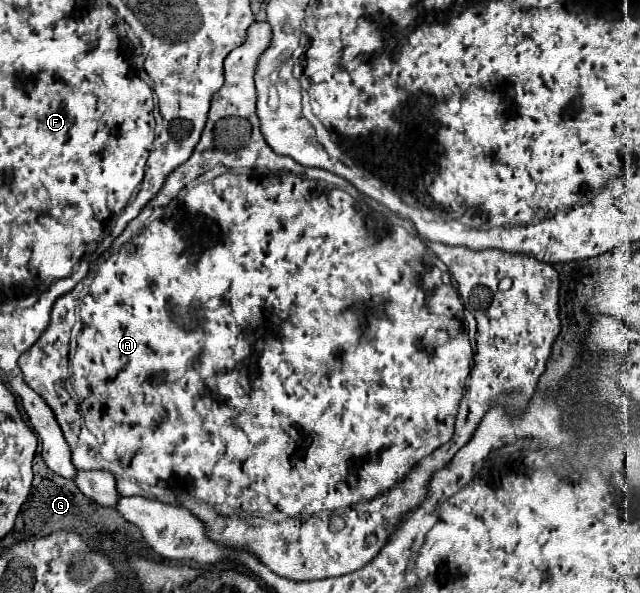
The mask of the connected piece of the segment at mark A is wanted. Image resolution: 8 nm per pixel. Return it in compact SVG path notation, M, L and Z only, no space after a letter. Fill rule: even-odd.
M255 22L255 24L253 24L253 26L249 26L249 34L247 34L247 36L245 36L245 42L243 42L243 44L241 44L241 46L237 46L237 48L235 48L235 50L231 50L231 52L229 52L229 56L227 56L227 58L225 58L225 84L223 84L223 88L221 88L221 90L219 90L219 92L217 92L217 94L215 94L215 96L213 96L213 100L211 100L211 110L209 110L209 120L207 120L207 126L205 126L205 130L203 130L203 134L201 134L201 140L199 140L199 144L197 144L197 146L195 146L195 150L193 150L193 154L191 154L191 158L189 158L189 160L187 160L187 162L185 162L185 164L181 164L181 166L179 166L179 168L177 168L177 170L173 170L173 174L169 174L169 178L167 178L167 180L165 180L165 184L163 184L163 188L161 188L161 192L159 192L159 194L157 194L157 198L153 198L153 208L157 208L157 206L159 206L159 208L161 208L161 210L141 210L141 214L139 214L139 216L137 216L137 218L135 218L135 220L133 220L133 222L131 222L131 224L129 224L129 226L127 226L127 228L125 228L125 230L123 230L123 234L121 234L121 236L119 236L119 238L117 238L117 240L115 240L115 242L113 242L113 246L111 246L111 250L107 250L107 252L105 252L105 254L111 254L111 256L109 256L109 258L105 258L105 262L103 262L103 256L99 256L99 260L97 260L97 262L95 262L95 264L92 264L92 265L91 265L91 269L90 269L90 272L89 272L89 274L88 274L88 275L87 275L87 277L86 277L86 278L84 278L84 279L83 279L83 280L82 280L82 281L83 281L83 283L84 283L84 286L81 286L81 284L79 284L79 286L77 286L77 288L75 288L75 290L73 290L73 292L69 292L69 294L65 294L65 296L61 296L61 298L59 298L59 304L57 304L57 302L55 302L55 304L53 304L53 310L51 310L51 324L49 324L49 326L47 326L47 330L45 330L45 332L43 332L43 334L41 334L41 338L39 338L39 340L37 340L37 342L35 342L35 346L33 346L33 348L29 348L29 350L27 350L27 352L25 352L25 354L23 354L23 356L21 356L21 358L19 358L19 368L21 368L21 372L23 372L23 380L25 380L25 382L27 382L27 386L31 386L31 388L33 388L33 390L35 390L35 392L37 392L37 394L39 394L39 396L41 396L41 398L43 398L43 400L45 400L45 396L47 396L47 394L55 394L55 398L61 398L61 404L59 404L59 406L65 406L65 404L67 404L67 408L65 408L65 410L77 410L77 412L79 412L79 414L77 414L77 422L79 422L79 417L81 417L81 418L80 418L80 420L81 420L81 427L80 427L80 433L79 433L79 437L78 437L78 444L79 444L79 446L83 446L83 453L86 453L86 454L93 454L93 452L95 452L95 454L97 454L97 458L99 458L99 462L97 462L97 466L93 466L93 470L105 470L105 471L108 471L108 472L111 472L111 473L113 473L113 474L114 474L114 475L115 475L115 476L114 476L114 477L115 477L115 479L116 479L116 483L117 483L117 484L116 484L116 487L117 487L117 492L119 492L119 494L121 494L121 496L143 496L143 497L146 497L146 498L153 498L153 499L155 499L155 500L163 500L163 503L167 503L167 504L179 504L179 506L185 506L185 508L189 508L189 510L191 510L191 512L193 512L193 514L195 514L195 516L197 516L197 518L199 518L199 520L201 520L201 522L203 522L203 524L205 524L205 532L207 532L207 536L209 536L209 538L211 538L211 540L213 540L213 542L217 542L217 544L221 544L221 546L231 546L231 548L243 548L243 550L247 550L247 552L251 552L251 554L255 554L255 556L257 556L257 558L259 558L259 560L261 560L261 562L263 562L263 564L265 564L265 566L267 566L267 568L271 568L271 570L273 570L273 572L275 572L275 574L277 574L277 566L289 566L289 570L297 570L297 566L309 566L309 570L349 570L349 572L355 572L355 570L359 570L359 568L363 568L363 566L365 566L365 564L367 564L367 562L371 562L371 560L369 560L369 558L371 558L371 550L377 550L377 548L379 548L379 550L381 550L381 548L383 548L383 546L385 546L385 542L387 542L387 538L389 538L389 534L391 534L391 532L393 532L393 530L395 530L395 526L397 526L397 522L399 522L399 518L401 518L401 516L403 516L403 514L405 514L405 512L409 512L409 510L413 510L413 508L415 508L415 506L417 506L417 504L421 504L421 502L423 502L423 498L425 498L425 494L427 494L427 484L429 484L429 480L431 480L431 476L433 476L433 472L435 472L435 470L439 470L439 468L443 468L443 466L447 466L447 462L449 462L449 460L451 460L451 458L453 458L453 456L455 456L455 452L457 452L457 450L459 450L459 448L461 448L461 446L465 446L465 444L467 444L467 442L469 442L469 440L471 440L471 436L473 436L473 432L475 432L475 430L477 430L477 426L479 426L479 422L481 422L481 418L483 418L483 416L485 416L485 412L487 412L487 410L489 410L489 408L491 408L491 406L493 406L493 402L497 402L497 404L503 404L503 406L505 406L505 408L507 408L507 410L511 410L511 412L513 412L513 414L515 414L515 412L517 412L517 410L521 410L521 406L525 406L525 404L527 404L527 402L529 402L529 398L531 398L531 394L533 394L533 392L535 392L535 388L537 388L537 380L539 380L539 376L541 376L541 374L543 374L543 372L545 372L545 362L547 362L547 358L549 358L549 354L551 354L551 346L553 346L553 342L555 342L555 338L557 338L557 334L559 334L559 332L561 332L561 320L559 320L559 304L557 304L557 302L559 302L559 284L561 284L561 282L559 282L559 274L557 274L557 270L555 270L555 268L553 268L553 266L551 266L551 264L545 264L545 262L539 262L539 260L535 260L535 258L531 258L531 256L515 256L515 254L507 254L507 252L501 252L501 250L471 250L471 248L465 248L465 246L445 246L445 244L435 244L435 242L431 242L431 244L429 244L429 248L431 248L431 250L433 250L433 252L435 252L435 254L437 254L437 256L439 256L439 258L441 258L441 260L443 260L443 262L445 262L445 266L447 266L447 268L449 268L449 272L451 272L451 276L453 276L453 278L455 278L455 282L457 282L457 290L459 290L459 296L461 296L461 302L463 302L463 304L461 304L461 302L459 302L459 296L457 296L457 290L455 290L455 288L453 288L453 284L451 284L451 276L449 276L449 272L441 272L441 270L439 270L439 268L437 268L437 266L433 266L433 264L431 264L431 258L429 258L429 252L427 252L427 246L425 246L425 244L423 244L423 240L421 240L421 238L417 238L417 236L413 236L413 234L409 234L409 232L407 232L407 230L405 230L405 228L403 228L403 226L401 226L401 224L391 224L391 220L387 220L387 218L385 218L385 216L383 216L383 214L377 214L377 212L373 212L373 210L381 210L381 208L375 208L375 206L371 206L371 204L369 204L369 202L367 202L367 200L365 200L365 198L361 198L361 196L357 196L357 198L359 198L359 200L361 200L361 202L363 202L363 204L365 204L365 206L369 206L369 210L365 210L365 208L363 208L363 204L361 204L361 202L359 202L359 200L357 200L357 198L353 198L353 196L351 196L351 194L355 194L355 188L353 188L353 186L351 186L351 184L349 184L349 182L347 182L347 180L343 180L343 178L339 178L339 176L335 176L335 174L331 174L331 172L325 172L325 170L319 170L319 168L305 168L305 170L307 170L307 172L309 172L309 170L311 170L311 174L307 174L307 176L309 176L309 178L307 178L307 176L301 176L301 174L295 174L295 172L287 172L287 170L289 170L289 164L293 164L293 160L291 160L291 158L287 158L287 156L279 156L279 154L275 154L275 152L273 152L273 150L271 150L271 148L269 148L269 144L267 144L267 142L265 142L265 138L263 138L263 134L261 134L261 130L259 130L259 118L257 118L257 114L255 114L255 100L257 100L257 94L255 94L255 84L253 84L253 74L255 74L255 66L257 66L257 58L259 58L259 56L261 56L261 52L263 52L263 50L265 50L265 48L267 48L267 46L269 46L269 42L271 42L271 26L269 26L269 24L267 24L267 22ZM315 172L325 172L325 174L327 174L327 176L331 176L331 178L337 178L337 180L341 180L341 182L333 182L333 184L335 184L335 186L341 186L341 188L345 188L345 190L347 190L347 192L349 192L349 194L347 194L347 192L345 192L345 190L341 190L341 188L335 188L335 186L325 186L325 184L323 184L323 182L319 182L319 180L311 180L311 178L313 178L313 174L315 174ZM503 278L511 278L511 280L513 280L513 286L511 286L511 288L509 288L509 292L501 292L501 290L499 290L499 282L501 282L501 280L503 280ZM369 301L373 301L373 302L375 302L375 303L377 303L377 302L381 302L381 310L371 310L371 308L369 308ZM463 306L465 306L465 308L467 308L467 310L469 310L469 312L471 312L471 314L473 314L473 316L475 316L475 320L477 320L477 352L475 352L475 356L473 356L473 350L471 350L471 344L469 344L469 338L467 338L467 330L465 330L465 326L467 326L467 324L465 324L465 318L463 318ZM467 376L469 376L469 382L467 382L467 390L469 390L469 398L467 398L467 404L469 404L469 408L467 408L467 412L465 412L465 414L463 414L463 408L461 408L461 412L459 412L459 414L457 414L457 410L459 410L459 402L461 402L461 398L463 398L463 392L465 392L465 378L467 378ZM307 488L311 488L311 490L313 490L313 494L311 494L311 498L309 498L309 494L307 494ZM335 508L345 508L345 510L341 510L341 516L343 516L343 520L345 520L345 528L343 528L343 530L337 530L337 532L335 532L335 530L331 530L331 528L329 528L329 518L331 518L331 514L317 514L317 512L319 512L319 510L335 510Z

